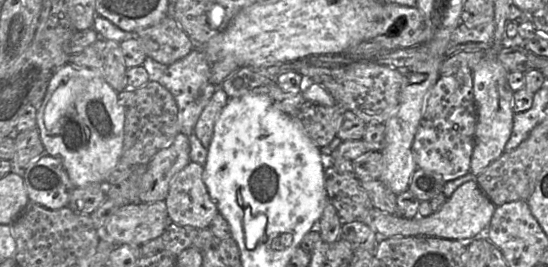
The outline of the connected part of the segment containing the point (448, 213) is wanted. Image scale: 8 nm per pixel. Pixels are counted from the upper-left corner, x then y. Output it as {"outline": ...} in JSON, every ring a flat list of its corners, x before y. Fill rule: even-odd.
{"outline":[[473,180,459,186,439,211,427,217,406,219,372,208,359,217,359,221,368,225,380,238,429,236,468,242,484,234,489,227,495,207]]}

